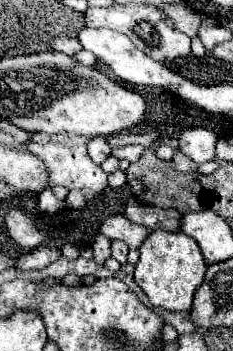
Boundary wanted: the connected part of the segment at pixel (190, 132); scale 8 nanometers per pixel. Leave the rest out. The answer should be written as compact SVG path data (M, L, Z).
M188 128L180 134L180 150L196 164L202 164L214 160L216 140L216 134L206 128Z

